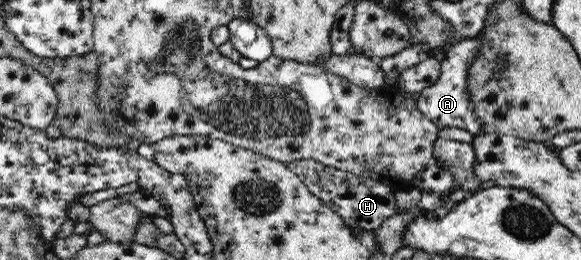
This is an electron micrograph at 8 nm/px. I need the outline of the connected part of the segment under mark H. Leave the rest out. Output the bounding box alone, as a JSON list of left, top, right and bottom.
[287,159,396,231]

